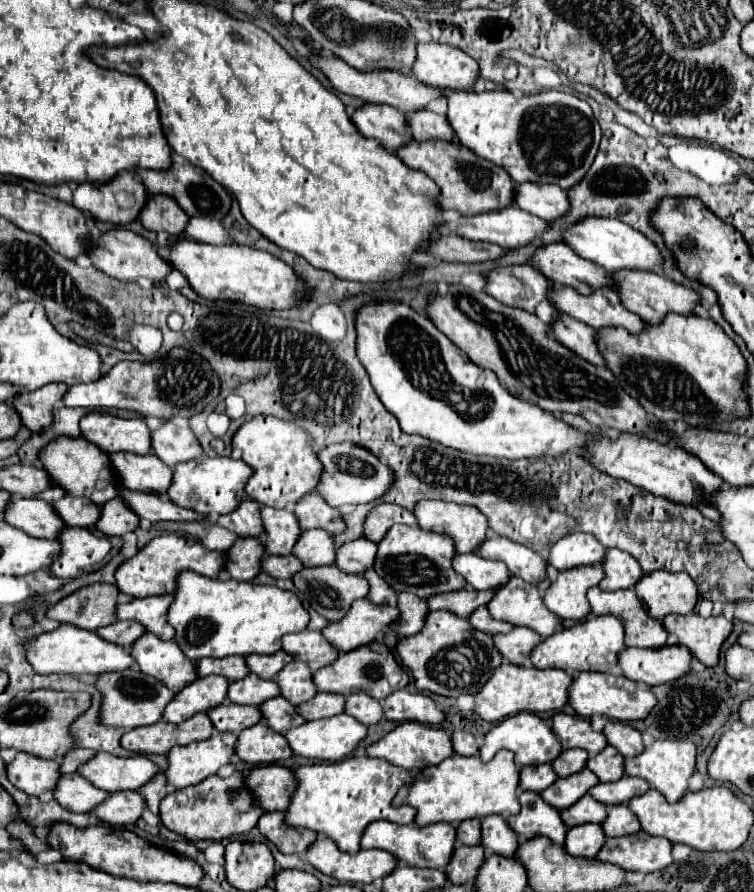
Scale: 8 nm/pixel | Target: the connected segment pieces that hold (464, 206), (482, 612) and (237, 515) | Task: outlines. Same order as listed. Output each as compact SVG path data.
M412 141L404 149L400 149L396 155L402 157L402 161L408 167L418 169L434 179L434 183L442 191L442 195L440 195L442 209L456 209L462 215L470 217L470 215L482 213L482 211L490 213L494 209L506 209L514 201L516 187L514 187L512 177L506 173L506 169L478 157L476 153L466 149L462 143Z
M484 605L478 607L478 609L474 609L474 613L470 613L468 623L474 625L474 629L484 631L484 633L490 633L490 635L494 635L494 633L508 633L508 631L514 627L514 625L510 625L510 623L492 619L490 613L488 613L488 609L486 609Z
M248 497L242 501L242 505L238 505L238 509L234 509L234 513L218 517L218 525L234 531L238 537L258 537L264 531L258 503Z

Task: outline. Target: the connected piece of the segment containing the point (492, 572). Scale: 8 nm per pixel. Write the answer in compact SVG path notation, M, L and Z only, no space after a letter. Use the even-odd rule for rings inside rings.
M456 553L454 555L454 571L466 579L468 585L474 589L496 589L504 585L510 579L510 573L506 569L504 561L484 559L476 553Z

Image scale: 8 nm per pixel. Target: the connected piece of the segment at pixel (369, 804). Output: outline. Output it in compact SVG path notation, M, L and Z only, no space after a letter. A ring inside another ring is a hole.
M346 757L336 763L314 763L294 769L296 785L286 809L286 825L306 827L318 835L330 837L340 851L360 851L360 837L368 823L386 819L394 823L412 823L414 809L394 809L392 799L404 783L410 783L418 771L406 771L390 765L384 759Z

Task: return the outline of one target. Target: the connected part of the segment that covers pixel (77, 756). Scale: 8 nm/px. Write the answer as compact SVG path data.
M70 749L70 753L66 753L66 757L60 759L60 765L62 765L62 773L74 773L78 765L82 765L84 761L88 761L90 757L94 757L94 751L92 749Z

